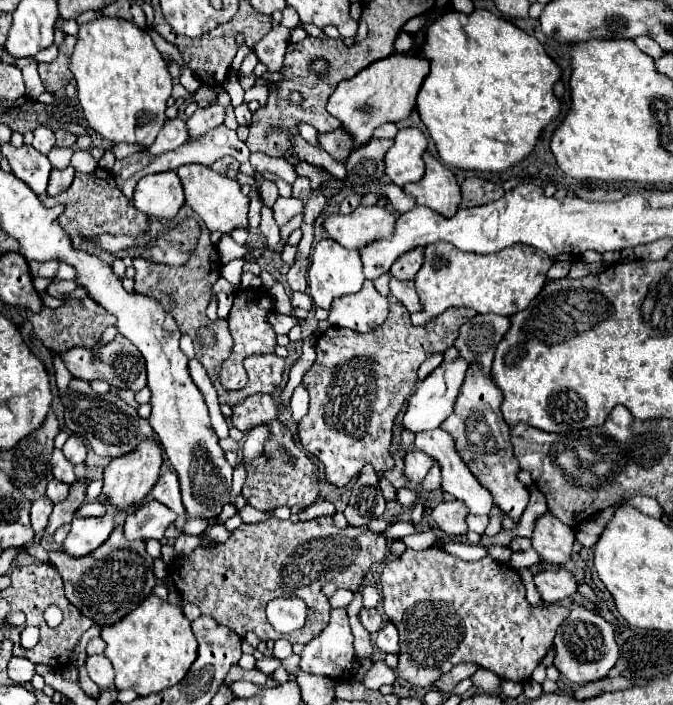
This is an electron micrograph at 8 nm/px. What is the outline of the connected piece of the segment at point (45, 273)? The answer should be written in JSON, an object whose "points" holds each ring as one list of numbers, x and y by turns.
{"points":[[53,259,53,261,43,261,43,263,31,263,31,275,33,277,47,277,47,279,53,279,55,273,57,273,57,267,59,263]]}

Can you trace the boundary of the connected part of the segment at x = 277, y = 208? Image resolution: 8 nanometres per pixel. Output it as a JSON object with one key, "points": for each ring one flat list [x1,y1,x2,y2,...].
{"points":[[279,197,277,203,273,205,273,215,275,215,277,225,283,227,283,225,287,225,295,215,303,213,303,209,305,209,305,207,303,207,303,201,301,201,301,199,295,199,295,197,289,197,289,199]]}

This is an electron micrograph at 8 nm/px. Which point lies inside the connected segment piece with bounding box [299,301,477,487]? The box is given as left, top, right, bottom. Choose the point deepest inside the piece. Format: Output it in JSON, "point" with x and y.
{"point":[359,381]}

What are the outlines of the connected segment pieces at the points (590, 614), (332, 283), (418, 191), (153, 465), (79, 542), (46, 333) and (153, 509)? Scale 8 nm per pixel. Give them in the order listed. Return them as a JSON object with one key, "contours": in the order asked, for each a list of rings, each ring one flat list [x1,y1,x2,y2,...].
{"contours":[[[583,605,571,609,569,617,555,635,555,667,573,683,589,683,603,679,619,659,619,647,613,639,613,627,595,611,585,609]],[[333,239,319,241,311,251,311,269,309,269,309,295,314,305,329,309,331,301,349,293,357,293,363,287,363,261,359,259,359,251,351,251]],[[431,153,423,155,427,171,421,181,407,183,403,189,417,199,417,205,431,207,443,217,453,217,461,203,461,187,455,175]],[[143,441,137,445,137,449,133,453,113,459,105,467,105,477,103,477,103,495,107,497,107,503,113,505,117,511,127,511,129,507,143,501,149,495,151,487,155,487,159,473,161,473,161,465,163,465,161,451,151,441]],[[113,515,103,517,87,517,87,519,73,519,71,531,63,541,61,549,71,557,85,557,95,551,115,529]],[[89,297,83,299,83,307,79,307,79,309,67,307,67,305,63,305,59,309,45,307,41,313,27,311,27,317,33,323,33,329,35,329,37,337,45,343,45,347,51,349,51,351,61,351,61,353,65,353,65,351,69,351,69,349,73,349,77,345,81,345,81,347,93,347,101,339,103,331,109,325,115,325,115,317,109,311,103,311,103,307,99,307]],[[149,501,127,515,123,531,127,539,163,539,177,515,159,501]]]}

